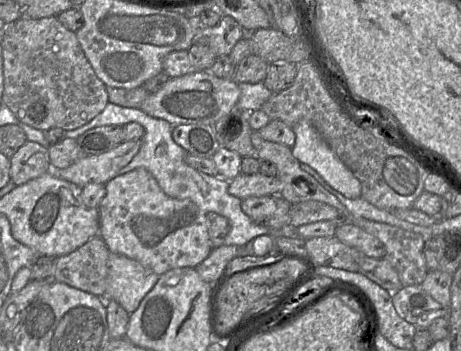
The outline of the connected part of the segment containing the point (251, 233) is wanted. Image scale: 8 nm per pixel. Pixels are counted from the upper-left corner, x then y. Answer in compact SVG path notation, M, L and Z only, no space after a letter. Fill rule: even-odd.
M108 103L105 109L85 125L66 130L66 137L77 139L89 129L128 123L139 123L145 130L142 138L142 145L132 161L125 166L121 173L131 171L138 167L147 169L158 182L164 193L175 199L188 199L194 202L206 214L209 212L218 213L226 217L230 223L230 230L225 238L224 245L245 246L248 242L261 235L297 237L297 227L289 225L274 231L266 226L253 222L242 210L241 200L228 192L229 181L220 176L211 176L202 173L185 162L188 152L180 147L172 138L172 125L164 120L152 117L141 108L125 108L113 103Z

